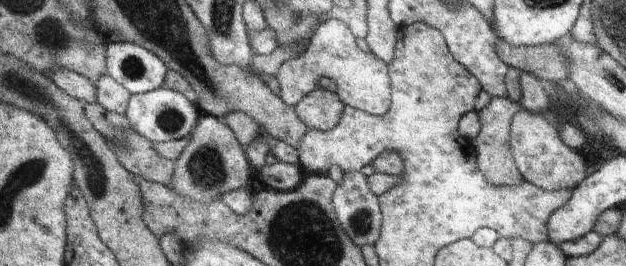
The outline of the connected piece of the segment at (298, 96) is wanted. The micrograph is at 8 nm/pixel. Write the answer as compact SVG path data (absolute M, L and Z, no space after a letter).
M328 18L319 23L311 37L304 53L298 57L290 57L278 68L275 78L280 86L278 97L284 100L289 106L294 107L300 100L314 91L318 78L328 78L336 84L336 95L345 106L351 106L357 110L368 112L373 116L384 115L391 105L391 79L388 75L388 64L380 57L376 57L372 51L362 51L356 44L355 35L342 20Z

